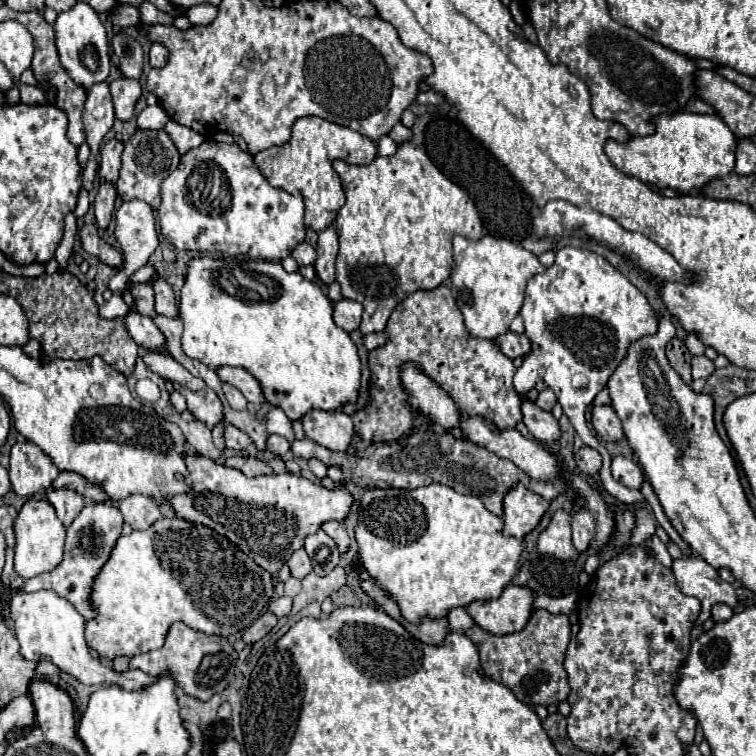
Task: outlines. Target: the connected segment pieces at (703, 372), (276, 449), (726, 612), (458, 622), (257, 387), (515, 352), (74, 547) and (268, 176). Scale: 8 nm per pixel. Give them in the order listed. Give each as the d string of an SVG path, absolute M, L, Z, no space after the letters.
M693 356L693 380L707 378L713 370L715 366L707 356Z
M271 434L269 440L267 440L267 450L273 452L273 454L283 456L283 454L289 452L289 448L291 448L291 442L287 442L287 440L285 440L283 436L279 436L279 434Z
M715 604L713 610L711 610L711 616L713 616L715 622L727 620L727 618L731 618L731 614L733 614L733 610L731 610L731 606L727 606L727 604Z
M451 608L447 614L447 620L449 620L449 630L455 630L455 632L465 632L475 624L473 618L465 612L465 608Z
M223 366L217 370L219 378L223 382L233 384L237 390L241 390L241 394L251 402L251 404L263 404L265 396L261 390L261 384L257 382L255 376L251 376L245 368L231 368L231 366Z
M505 332L497 338L499 348L505 356L509 356L511 360L517 356L527 356L531 352L531 342L525 334L515 334L515 332Z
M89 502L81 514L73 520L73 524L67 528L67 542L65 542L65 558L63 562L45 574L39 574L35 578L29 578L21 590L55 590L59 596L67 598L85 620L91 620L95 612L91 610L89 596L91 596L91 582L95 580L95 574L103 568L103 562L107 562L111 548L115 546L115 540L121 536L123 516L117 506L103 504L103 502Z
M299 118L293 124L291 140L285 146L271 146L253 156L255 166L265 176L265 180L285 190L287 194L301 194L305 202L305 226L321 232L329 228L337 216L337 210L345 202L345 194L339 176L331 168L333 160L345 160L347 164L367 164L377 156L375 142L361 136L359 132L327 122L323 118Z

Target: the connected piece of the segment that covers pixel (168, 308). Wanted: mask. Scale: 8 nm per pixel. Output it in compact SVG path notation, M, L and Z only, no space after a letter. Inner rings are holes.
M159 278L157 282L153 282L153 290L155 290L155 310L157 310L157 314L163 314L167 318L177 318L179 310L177 310L177 300L175 300L171 286L163 278Z

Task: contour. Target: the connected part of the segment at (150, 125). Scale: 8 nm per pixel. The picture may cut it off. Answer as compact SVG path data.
M159 104L157 106L147 106L137 116L137 127L142 130L160 130L165 127L167 120L169 120L169 116Z

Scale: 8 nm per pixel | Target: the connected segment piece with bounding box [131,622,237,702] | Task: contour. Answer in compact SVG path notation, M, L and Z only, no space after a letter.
M175 622L165 636L165 644L159 650L133 656L131 668L139 668L151 676L171 674L171 678L177 682L177 686L183 688L185 694L205 702L213 694L223 692L227 688L227 682L229 678L233 678L235 672L235 660L237 652L231 648L231 644L225 638L197 632L185 626L183 622Z

